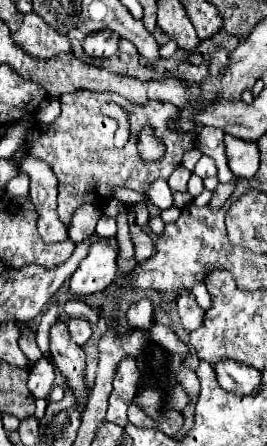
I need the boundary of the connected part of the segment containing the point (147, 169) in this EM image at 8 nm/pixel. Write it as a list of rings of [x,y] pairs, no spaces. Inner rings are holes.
[[[86,89],[62,95],[60,103],[62,103],[62,113],[58,119],[54,119],[50,125],[38,123],[34,127],[28,151],[38,159],[46,161],[54,169],[60,181],[58,215],[66,227],[70,227],[74,211],[82,207],[82,203],[94,203],[94,207],[104,209],[106,203],[112,199],[114,189],[118,187],[146,193],[156,179],[168,179],[172,171],[180,167],[184,153],[188,149],[194,149],[198,139],[196,129],[182,131],[170,127],[170,123],[176,123],[180,115],[180,109],[174,107],[172,103],[150,101],[146,105],[134,105],[124,97],[118,97],[118,93],[96,93]],[[106,101],[116,101],[118,105],[122,105],[128,111],[130,123],[134,123],[134,127],[130,127],[130,141],[122,149],[114,145],[114,131],[116,131],[114,121],[106,119],[100,113],[102,103]],[[144,125],[152,125],[156,129],[156,135],[168,145],[166,155],[156,163],[144,163],[136,151],[136,139]]]

